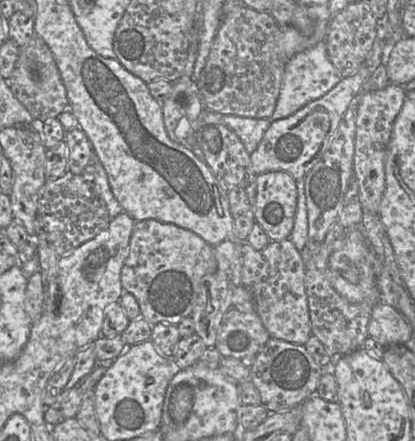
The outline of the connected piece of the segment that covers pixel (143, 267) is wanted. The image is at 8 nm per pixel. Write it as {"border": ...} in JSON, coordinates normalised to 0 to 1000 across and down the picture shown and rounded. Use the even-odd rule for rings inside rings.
{"border":[[[349,497],[323,506],[308,578],[292,610],[292,642],[299,660],[316,664],[335,687],[340,719],[364,737],[383,730],[429,737],[441,721],[458,717],[487,630],[518,619],[520,612],[513,558],[480,533],[414,506]]]}

